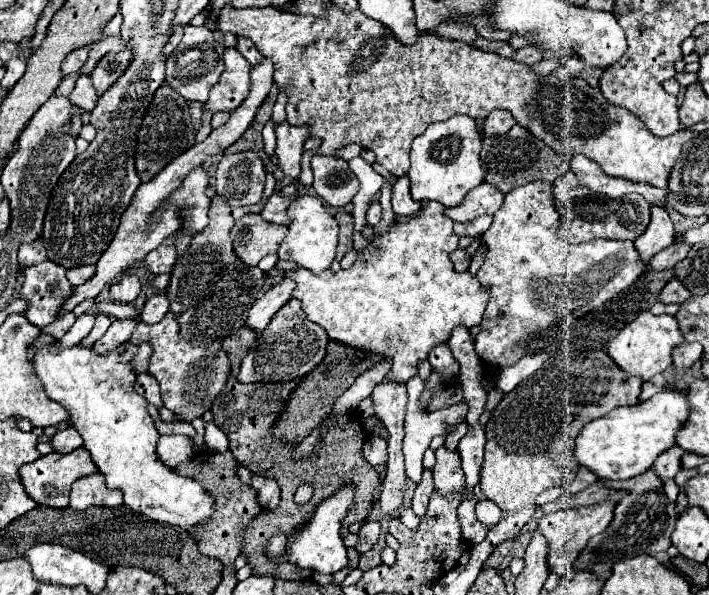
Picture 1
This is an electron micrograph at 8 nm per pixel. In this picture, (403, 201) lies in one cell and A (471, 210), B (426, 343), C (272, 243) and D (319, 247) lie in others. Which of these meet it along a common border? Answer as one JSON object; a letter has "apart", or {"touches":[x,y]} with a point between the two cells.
{"A":"apart","B":{"touches":[418,211]},"C":"apart","D":"apart"}

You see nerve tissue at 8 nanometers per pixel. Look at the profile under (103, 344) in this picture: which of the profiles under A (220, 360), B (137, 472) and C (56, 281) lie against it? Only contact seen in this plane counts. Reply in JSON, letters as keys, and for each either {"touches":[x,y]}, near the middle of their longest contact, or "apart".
{"A":{"touches":[133,331]},"B":{"touches":[108,351]},"C":"apart"}

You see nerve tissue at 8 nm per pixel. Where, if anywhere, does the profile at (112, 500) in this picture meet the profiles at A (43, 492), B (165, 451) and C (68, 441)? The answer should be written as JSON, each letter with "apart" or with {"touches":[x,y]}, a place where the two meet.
{"A":{"touches":[75,480]},"B":"apart","C":"apart"}

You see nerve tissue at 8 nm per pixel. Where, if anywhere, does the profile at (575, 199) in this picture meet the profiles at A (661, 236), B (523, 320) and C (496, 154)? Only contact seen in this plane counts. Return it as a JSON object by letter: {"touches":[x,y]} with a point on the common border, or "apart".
{"A":{"touches":[647,224]},"B":{"touches":[591,240]},"C":{"touches":[561,175]}}

